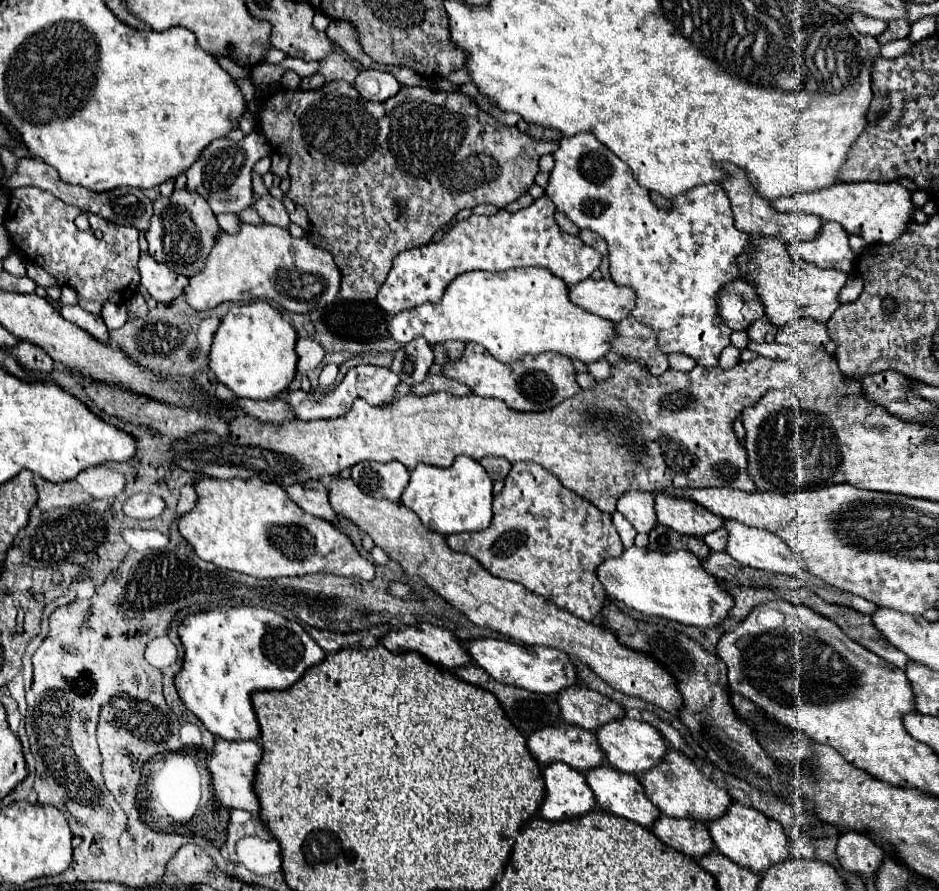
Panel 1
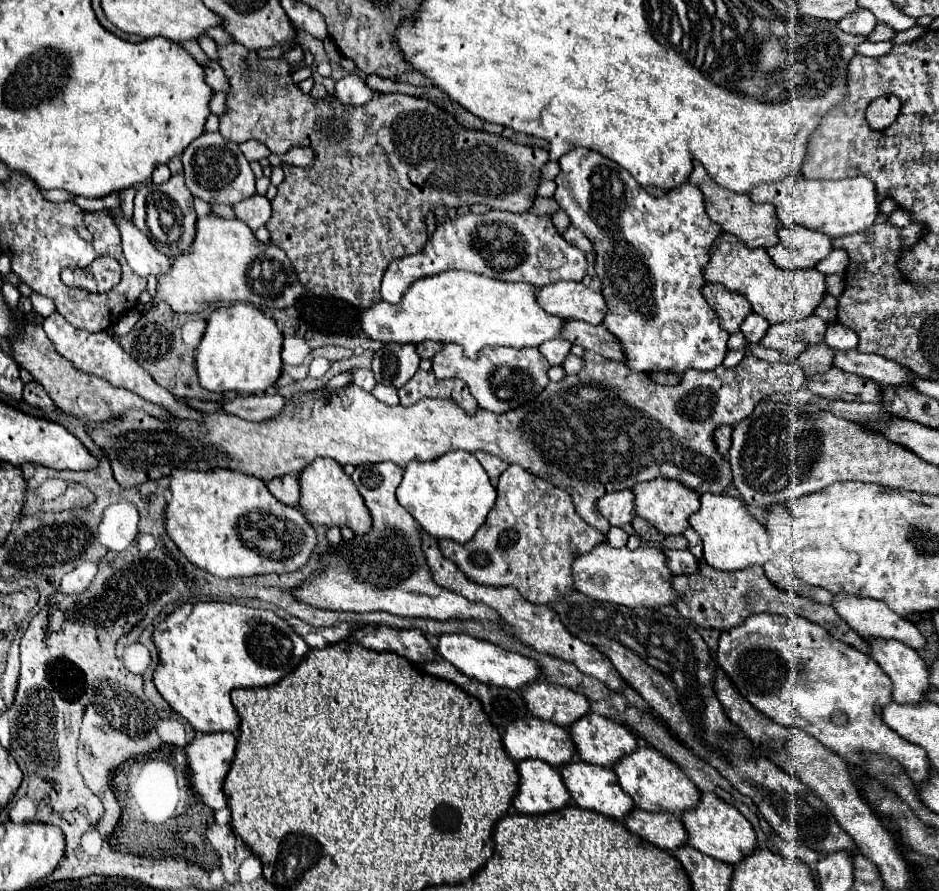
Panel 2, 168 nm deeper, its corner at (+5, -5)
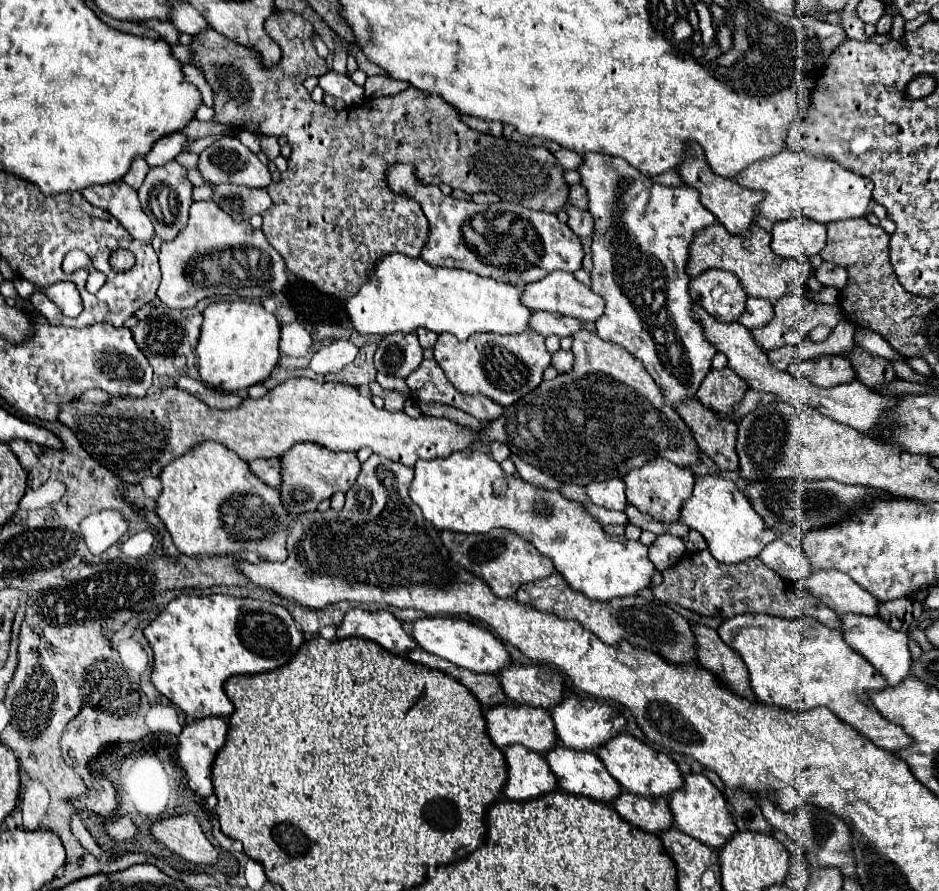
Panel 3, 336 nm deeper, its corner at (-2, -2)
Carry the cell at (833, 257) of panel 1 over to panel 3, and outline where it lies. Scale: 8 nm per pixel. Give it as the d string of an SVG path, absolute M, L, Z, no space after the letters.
M799 216L773 224L771 250L781 258L815 256L823 250L825 240L827 232L823 224Z

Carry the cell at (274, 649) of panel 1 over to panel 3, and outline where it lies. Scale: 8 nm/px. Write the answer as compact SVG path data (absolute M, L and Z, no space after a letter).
M179 596L175 598L147 628L145 638L153 648L153 686L179 706L189 720L199 720L207 716L229 718L233 714L233 704L225 694L225 680L241 674L263 674L287 664L297 650L305 644L305 636L295 624L287 608L251 600L251 598L233 598L233 596Z

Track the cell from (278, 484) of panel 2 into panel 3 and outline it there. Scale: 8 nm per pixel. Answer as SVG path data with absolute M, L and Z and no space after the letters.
M269 458L269 460L255 460L249 462L251 470L255 476L259 476L261 480L265 480L269 486L279 488L279 484L283 482L281 478L281 460L279 458Z

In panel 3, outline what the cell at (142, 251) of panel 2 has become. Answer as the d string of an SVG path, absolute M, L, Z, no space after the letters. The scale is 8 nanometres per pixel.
M123 180L103 186L89 186L81 190L81 194L93 206L105 208L109 214L113 214L123 224L123 228L127 228L127 232L135 236L135 240L149 242L149 244L153 242L155 238L153 224L143 212L137 192L131 186L127 186Z

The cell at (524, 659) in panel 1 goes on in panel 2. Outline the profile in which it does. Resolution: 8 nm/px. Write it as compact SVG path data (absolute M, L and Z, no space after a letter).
M466 633L440 635L438 643L436 643L436 651L442 659L452 663L460 673L464 673L472 679L478 679L482 683L492 683L492 685L508 687L508 689L520 689L540 677L540 669L538 669L536 661L532 661L520 653L514 653L514 651L504 651L502 647L498 647L490 641L482 641L482 639L476 639Z

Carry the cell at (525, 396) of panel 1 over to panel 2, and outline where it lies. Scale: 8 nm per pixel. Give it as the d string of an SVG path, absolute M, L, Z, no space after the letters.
M444 343L442 351L438 351L432 359L432 371L438 379L462 379L468 385L472 397L478 401L480 409L492 413L504 413L534 399L550 381L546 373L548 369L550 363L536 347L482 347L476 359L468 359L456 343Z

